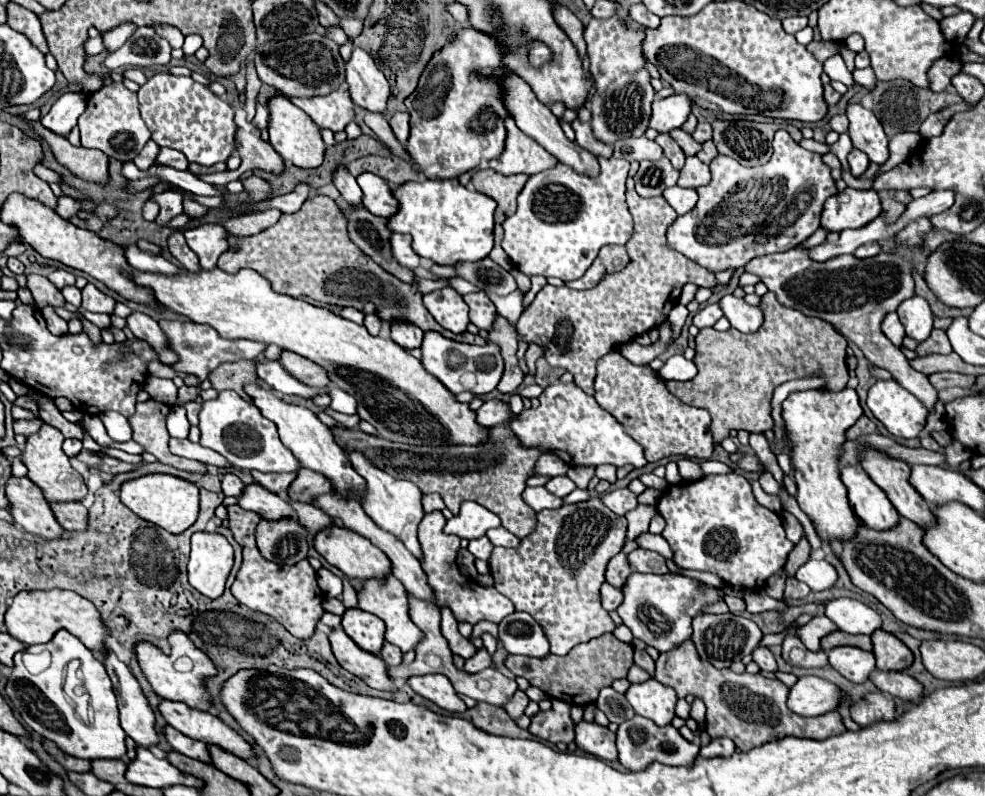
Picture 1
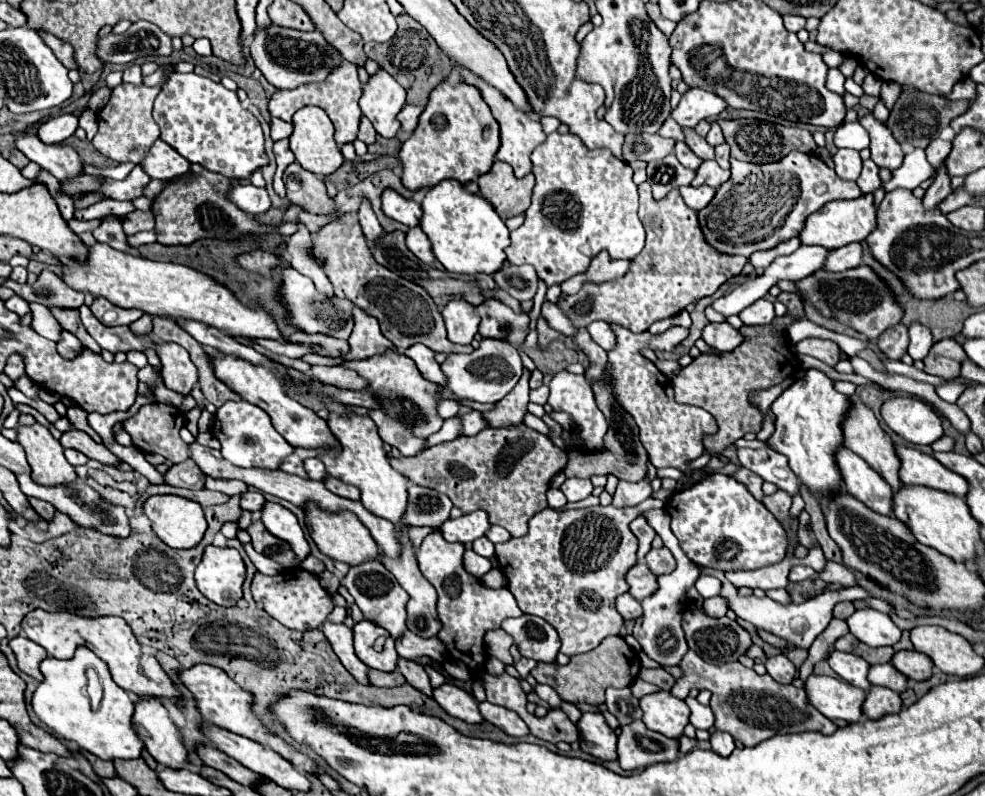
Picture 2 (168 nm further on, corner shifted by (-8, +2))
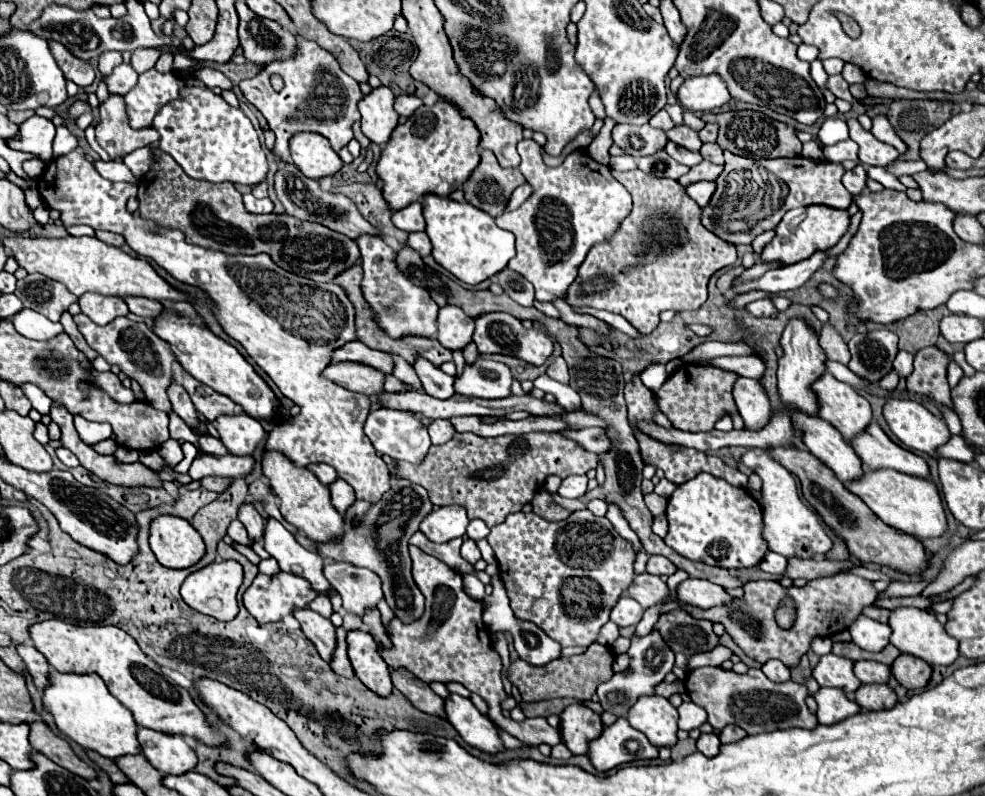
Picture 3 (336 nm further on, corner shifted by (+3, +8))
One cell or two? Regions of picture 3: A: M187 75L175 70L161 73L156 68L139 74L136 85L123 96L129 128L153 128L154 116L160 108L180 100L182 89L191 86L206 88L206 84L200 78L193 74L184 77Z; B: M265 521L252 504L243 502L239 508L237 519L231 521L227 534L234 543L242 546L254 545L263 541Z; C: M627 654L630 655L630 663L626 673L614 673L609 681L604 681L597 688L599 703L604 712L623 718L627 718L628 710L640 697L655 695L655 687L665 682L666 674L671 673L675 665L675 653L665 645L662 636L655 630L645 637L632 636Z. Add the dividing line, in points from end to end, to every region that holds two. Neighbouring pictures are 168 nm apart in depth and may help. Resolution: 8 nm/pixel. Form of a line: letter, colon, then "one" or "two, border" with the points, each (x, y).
A: one
B: two, border (237, 519), (241, 522), (247, 534), (247, 544)
C: one

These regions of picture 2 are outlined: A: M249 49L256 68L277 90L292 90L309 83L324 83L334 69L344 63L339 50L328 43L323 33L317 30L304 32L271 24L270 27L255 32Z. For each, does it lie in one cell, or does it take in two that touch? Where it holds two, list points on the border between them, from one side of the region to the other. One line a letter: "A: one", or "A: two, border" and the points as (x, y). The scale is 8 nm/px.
A: one

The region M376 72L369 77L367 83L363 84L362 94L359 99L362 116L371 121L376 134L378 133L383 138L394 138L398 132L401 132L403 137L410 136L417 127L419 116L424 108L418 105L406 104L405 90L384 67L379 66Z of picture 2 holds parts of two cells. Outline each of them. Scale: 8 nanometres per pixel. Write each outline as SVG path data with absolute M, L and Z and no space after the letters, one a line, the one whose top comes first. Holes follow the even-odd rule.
M379 66L376 72L363 84L359 107L362 116L371 121L376 134L394 138L401 132L397 115L406 104L406 92L384 67Z
M405 104L403 106L403 109L397 115L397 119L401 124L400 130L403 137L408 137L413 134L422 111L424 111L424 108L418 105Z

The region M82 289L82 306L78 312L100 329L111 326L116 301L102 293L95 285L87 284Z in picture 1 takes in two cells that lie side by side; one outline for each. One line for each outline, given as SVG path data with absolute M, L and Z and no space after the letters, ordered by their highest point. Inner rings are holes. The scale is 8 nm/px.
M87 284L82 289L82 308L87 311L114 314L116 301L102 293L95 285Z
M82 306L79 308L78 312L100 329L109 328L111 326L111 316L106 313L87 311L83 309Z

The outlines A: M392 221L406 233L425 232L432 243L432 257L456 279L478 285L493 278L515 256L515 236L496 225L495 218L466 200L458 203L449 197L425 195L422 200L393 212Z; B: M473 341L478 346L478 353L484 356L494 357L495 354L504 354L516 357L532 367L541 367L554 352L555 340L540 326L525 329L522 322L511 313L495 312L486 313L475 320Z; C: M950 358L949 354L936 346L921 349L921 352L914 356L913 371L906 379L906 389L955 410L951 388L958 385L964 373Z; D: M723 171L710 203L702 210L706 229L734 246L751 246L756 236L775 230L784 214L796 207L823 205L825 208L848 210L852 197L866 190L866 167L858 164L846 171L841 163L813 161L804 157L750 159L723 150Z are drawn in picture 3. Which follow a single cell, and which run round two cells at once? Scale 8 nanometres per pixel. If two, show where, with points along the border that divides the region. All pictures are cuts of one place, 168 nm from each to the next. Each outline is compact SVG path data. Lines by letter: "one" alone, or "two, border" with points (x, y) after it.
A: two, border (422, 200), (423, 216), (425, 231)
B: one
C: two, border (950, 360), (945, 366), (945, 378), (951, 387)
D: two, border (846, 171), (841, 176), (841, 184), (852, 196)

